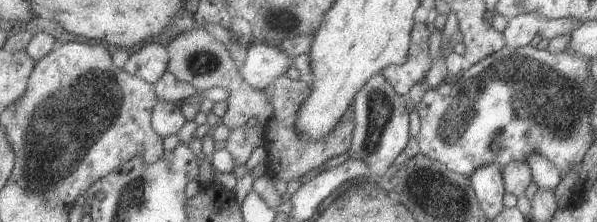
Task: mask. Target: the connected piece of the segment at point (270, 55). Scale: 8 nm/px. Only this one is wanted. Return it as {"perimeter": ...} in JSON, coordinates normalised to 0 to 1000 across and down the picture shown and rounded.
{"perimeter":[[[456,194],[414,203],[414,212],[414,261],[402,311],[419,392],[442,414],[486,302],[503,320],[508,356],[523,356],[524,302],[518,239],[489,257],[477,243],[469,203]]]}

